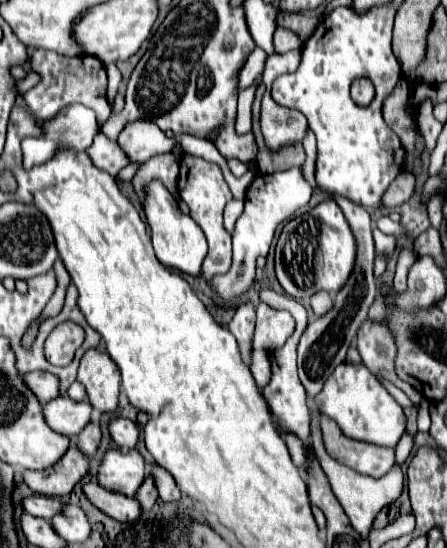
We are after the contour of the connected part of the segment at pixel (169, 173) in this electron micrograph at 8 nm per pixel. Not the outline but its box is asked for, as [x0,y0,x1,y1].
[131,154,179,206]

